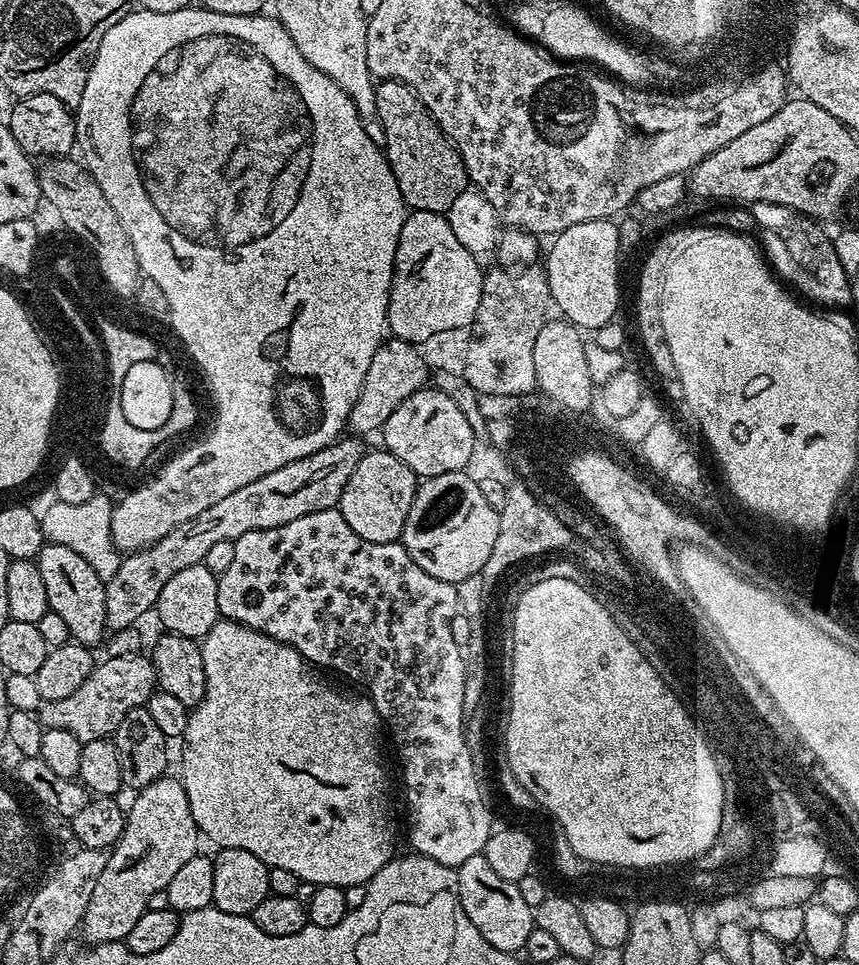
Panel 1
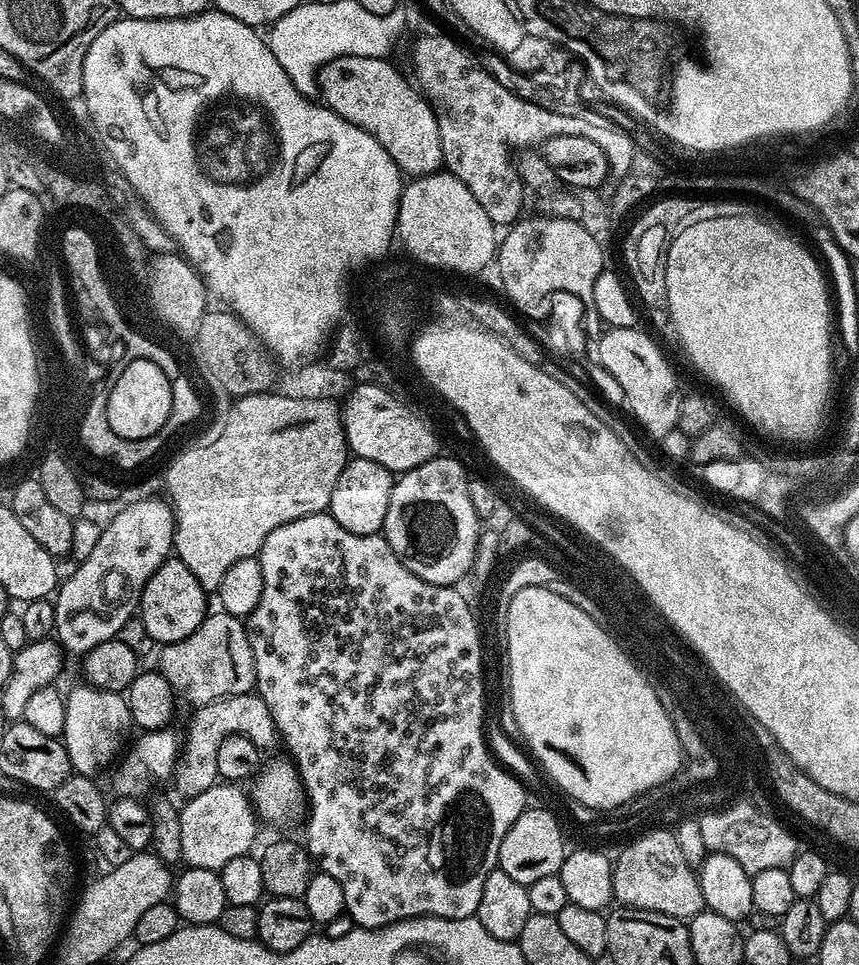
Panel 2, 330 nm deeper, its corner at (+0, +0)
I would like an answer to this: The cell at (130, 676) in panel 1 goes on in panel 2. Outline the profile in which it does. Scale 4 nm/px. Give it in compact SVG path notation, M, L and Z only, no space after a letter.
M209 611L194 634L173 644L163 645L158 656L159 654L158 671L183 699L185 696L186 699L193 700L193 705L209 704L255 689L254 650L250 650L245 621L226 611Z

